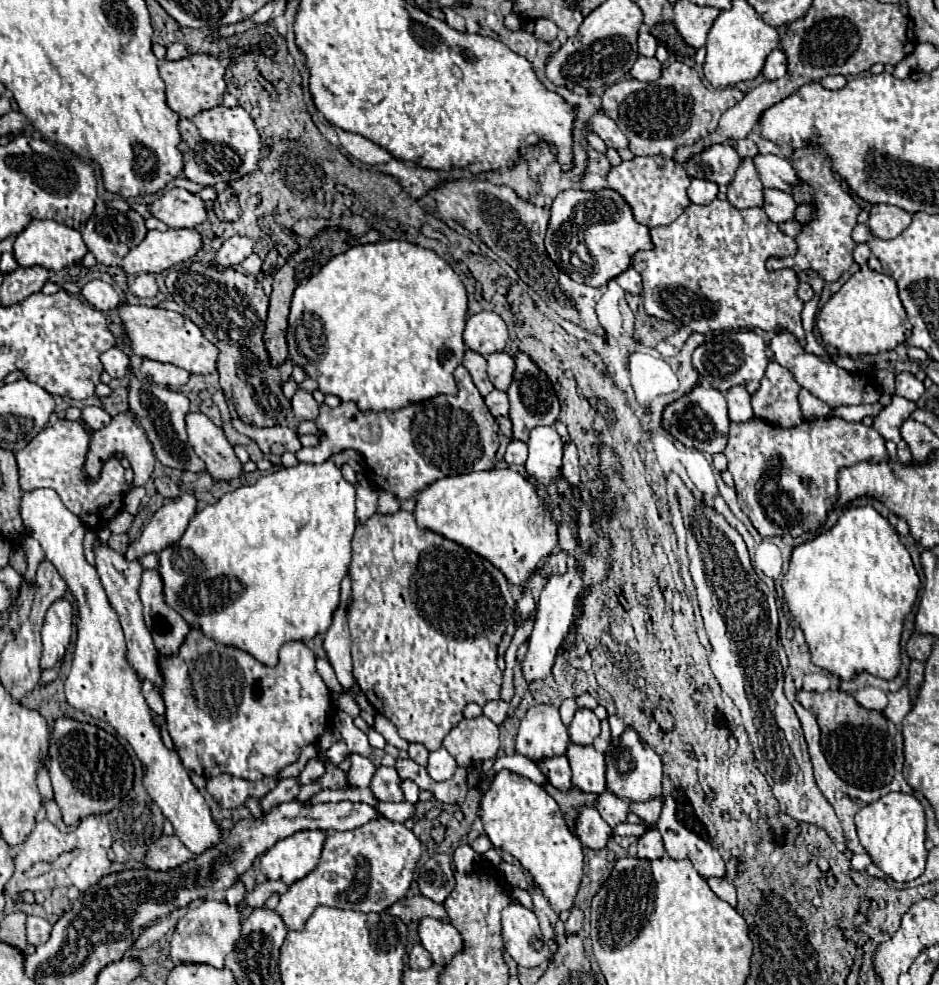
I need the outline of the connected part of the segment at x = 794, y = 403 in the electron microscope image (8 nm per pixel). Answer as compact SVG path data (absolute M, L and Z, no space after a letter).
M770 368L770 372L776 372L776 376L766 376L764 384L760 384L754 394L756 416L784 428L802 424L804 416L798 402L798 382L786 368Z

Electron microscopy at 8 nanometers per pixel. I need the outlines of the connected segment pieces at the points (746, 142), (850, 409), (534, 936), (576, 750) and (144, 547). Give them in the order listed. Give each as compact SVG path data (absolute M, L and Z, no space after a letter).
M742 138L736 142L736 152L740 154L740 158L752 158L758 154L758 148L750 138Z
M872 404L872 406L840 406L834 410L834 414L842 420L850 420L850 422L860 422L864 416L876 416L882 410L880 404Z
M510 904L502 912L502 938L506 952L516 960L518 966L524 968L536 968L550 962L550 948L546 948L546 938L542 936L542 930L538 926L538 918L532 910L524 908L522 904Z
M570 742L566 756L572 768L572 784L578 790L592 794L602 794L606 790L606 764L602 752L594 746L578 746Z
M184 494L164 504L148 522L138 542L132 542L126 550L126 560L138 560L146 554L158 554L162 548L176 544L186 532L190 518L196 514L196 498Z

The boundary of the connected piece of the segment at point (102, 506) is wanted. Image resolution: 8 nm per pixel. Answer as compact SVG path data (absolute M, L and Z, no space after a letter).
M58 420L52 426L46 426L38 432L26 448L16 454L18 472L20 472L20 486L24 492L32 492L36 488L52 488L58 492L64 506L76 514L88 530L100 530L110 524L124 508L124 498L130 492L130 484L124 478L124 468L118 458L110 458L104 464L104 472L96 482L90 482L84 474L84 460L88 454L88 440L90 434L82 422L68 422Z

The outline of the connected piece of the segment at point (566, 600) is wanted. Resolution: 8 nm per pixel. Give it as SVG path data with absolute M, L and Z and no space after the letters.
M570 562L566 572L562 576L550 576L546 588L540 594L540 602L538 602L538 610L536 610L536 622L534 622L534 630L530 634L530 646L526 652L526 658L522 662L522 674L528 682L534 680L542 680L550 674L552 664L556 660L556 650L560 648L564 634L570 632L572 622L576 620L576 610L578 610L578 596L584 588L584 568L582 564Z

